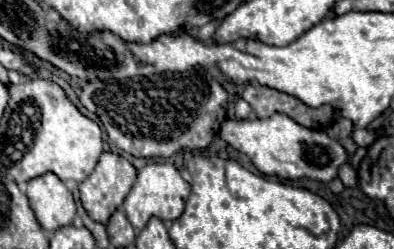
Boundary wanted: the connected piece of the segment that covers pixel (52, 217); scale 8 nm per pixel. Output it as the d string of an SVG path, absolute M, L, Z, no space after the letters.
M38 176L28 182L28 200L30 208L36 214L36 220L46 232L56 232L58 228L70 226L76 216L76 202L70 190L58 176Z

